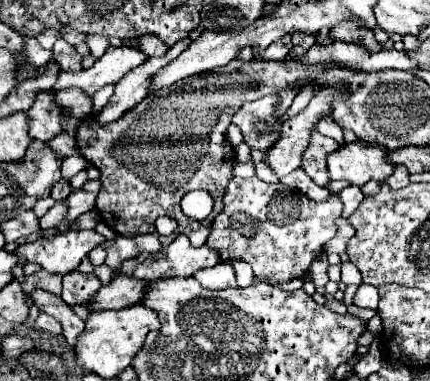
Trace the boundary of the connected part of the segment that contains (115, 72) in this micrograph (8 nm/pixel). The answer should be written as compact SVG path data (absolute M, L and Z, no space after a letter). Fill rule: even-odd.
M108 47L104 57L98 59L90 69L82 69L78 73L60 71L52 89L62 91L62 87L78 87L92 97L104 85L118 83L130 69L144 61L146 55L142 51L130 47Z

